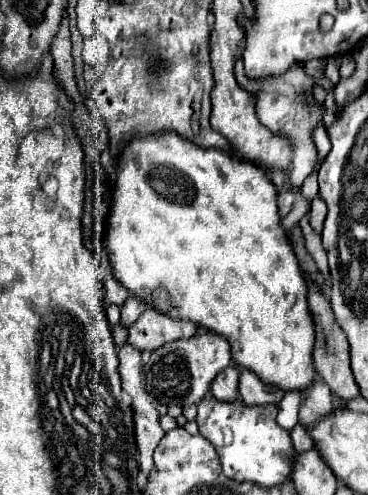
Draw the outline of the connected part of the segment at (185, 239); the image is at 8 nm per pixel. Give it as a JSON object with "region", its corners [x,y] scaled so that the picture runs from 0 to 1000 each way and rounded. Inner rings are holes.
{"region":[[[424,267],[402,271],[397,279],[359,279],[332,303],[332,315],[321,323],[315,364],[310,380],[299,388],[299,422],[283,442],[274,442],[266,422],[255,424],[258,448],[285,448],[288,459],[255,461],[258,475],[283,481],[299,537],[310,549],[310,562],[348,582],[364,598],[386,602],[397,614],[418,618],[429,630],[457,634],[467,642],[516,646],[538,659],[554,659],[598,679],[609,679],[630,699],[630,723],[647,739],[685,747],[712,764],[723,776],[745,776],[766,788],[826,788],[853,768],[853,739],[848,739],[848,695],[853,695],[853,651],[842,642],[837,626],[837,602],[832,602],[832,570],[815,554],[810,525],[793,509],[793,497],[783,493],[783,481],[772,465],[761,461],[761,436],[755,436],[755,412],[750,412],[750,380],[734,368],[728,352],[696,335],[690,327],[652,323],[647,315],[582,303],[582,299],[543,299],[527,287],[495,279],[484,267]],[[429,590],[451,590],[451,606],[429,610]]]}

